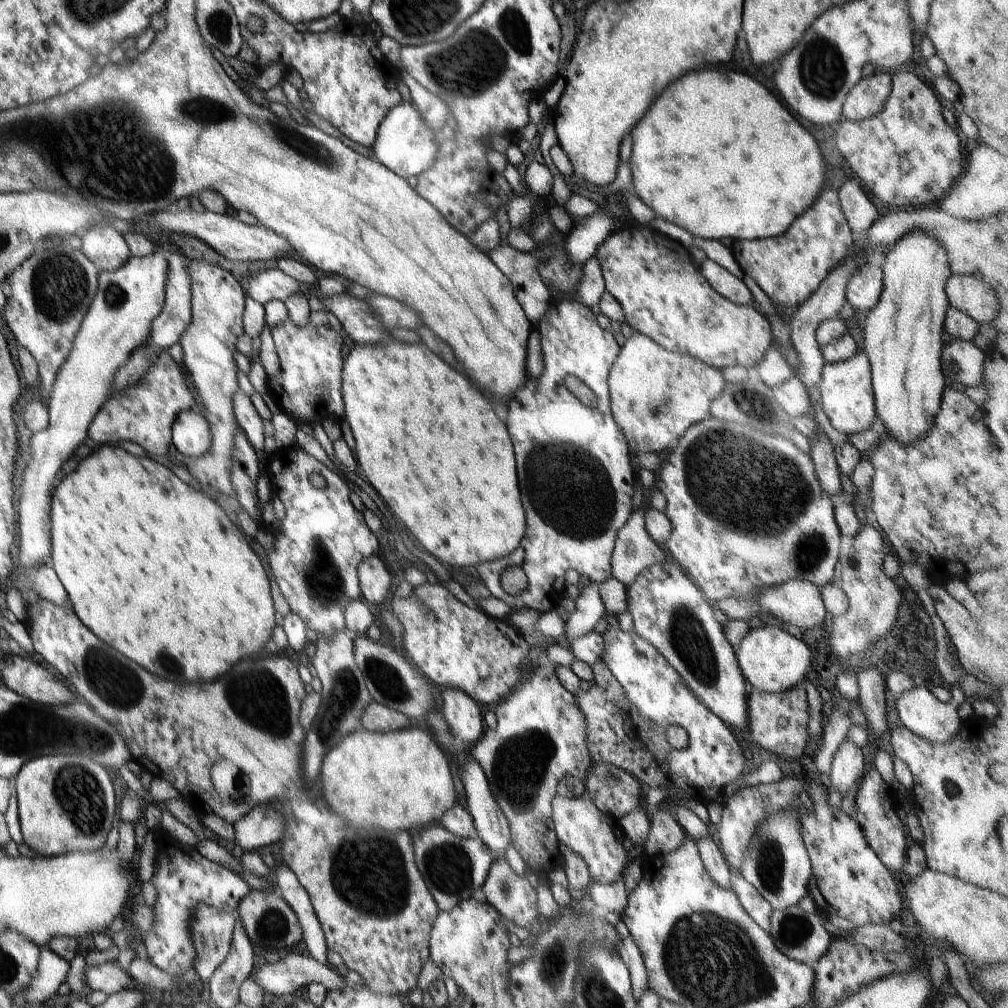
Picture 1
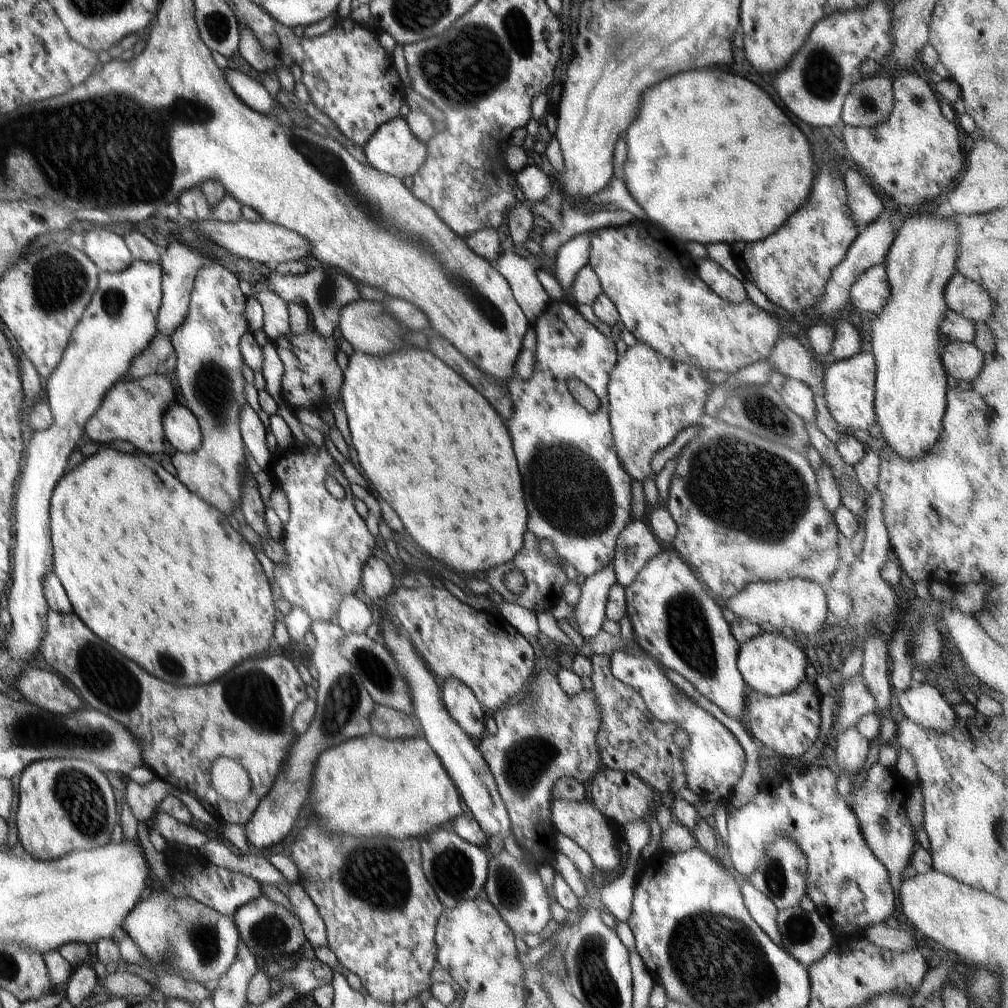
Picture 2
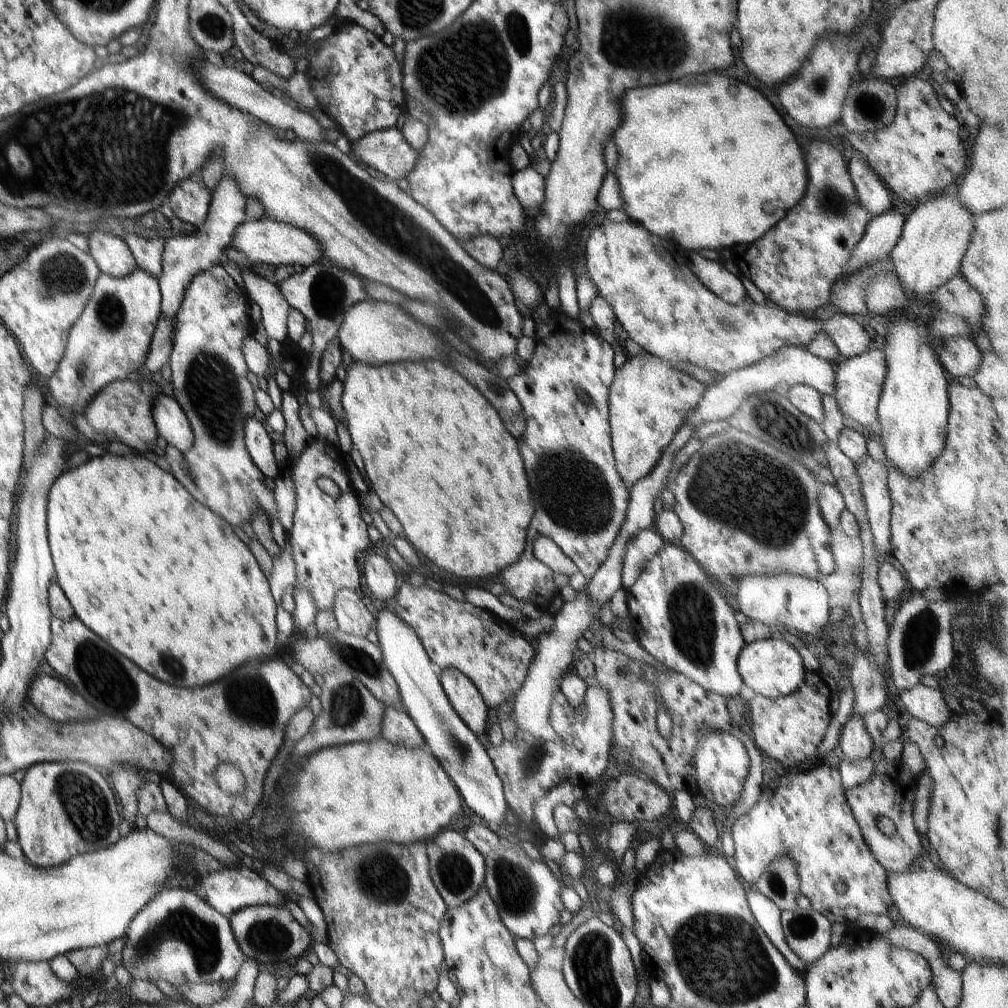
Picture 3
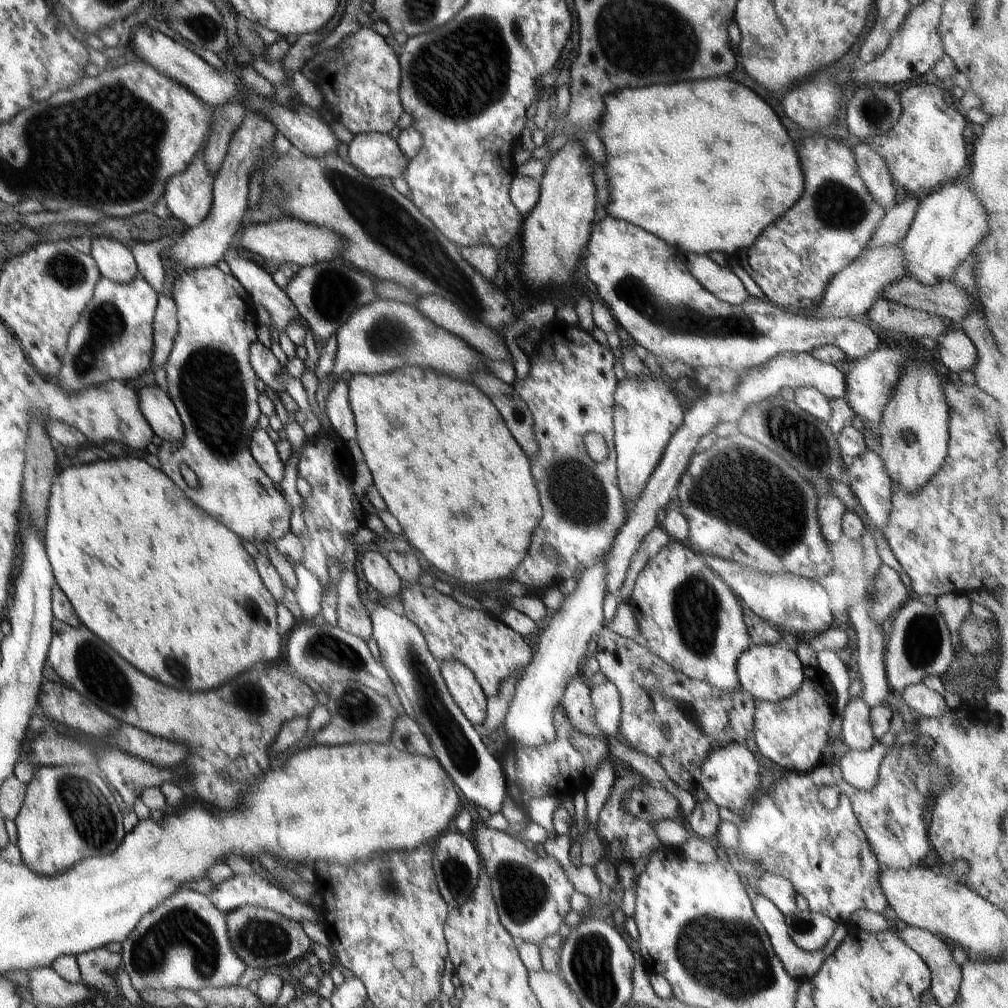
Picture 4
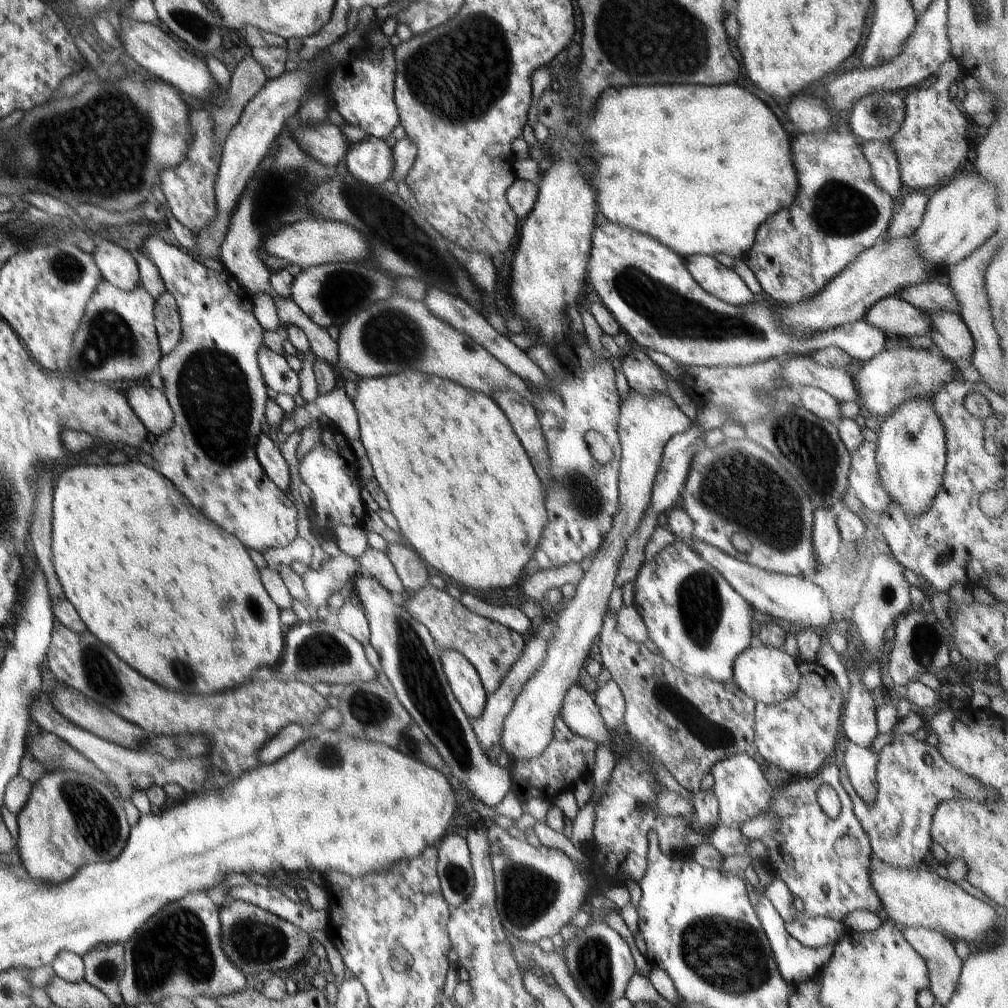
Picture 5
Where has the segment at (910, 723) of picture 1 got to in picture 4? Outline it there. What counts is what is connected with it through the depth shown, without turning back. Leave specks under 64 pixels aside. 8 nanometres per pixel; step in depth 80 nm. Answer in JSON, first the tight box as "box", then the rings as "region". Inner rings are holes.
{"box":[902,681,948,719],"region":[[[920,681],[902,690],[904,702],[916,717],[937,719],[948,711],[944,697]]]}

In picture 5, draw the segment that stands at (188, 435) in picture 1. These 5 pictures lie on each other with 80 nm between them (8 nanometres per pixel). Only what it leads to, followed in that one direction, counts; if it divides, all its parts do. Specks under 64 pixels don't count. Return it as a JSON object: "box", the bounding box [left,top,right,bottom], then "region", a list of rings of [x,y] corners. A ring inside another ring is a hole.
{"box":[120,384,173,437],"region":[[[137,384],[120,392],[123,392],[132,412],[152,434],[159,437],[172,426],[173,412],[161,390],[156,390],[149,384]]]}

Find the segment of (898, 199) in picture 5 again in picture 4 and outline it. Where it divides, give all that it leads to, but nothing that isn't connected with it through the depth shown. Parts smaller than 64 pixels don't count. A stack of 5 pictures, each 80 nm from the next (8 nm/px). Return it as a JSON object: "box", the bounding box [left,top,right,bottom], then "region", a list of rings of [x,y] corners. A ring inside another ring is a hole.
{"box":[851,142,897,211],"region":[[[860,142],[851,149],[856,157],[859,175],[873,199],[886,211],[891,211],[897,205],[896,188],[886,159],[871,149],[868,143]]]}

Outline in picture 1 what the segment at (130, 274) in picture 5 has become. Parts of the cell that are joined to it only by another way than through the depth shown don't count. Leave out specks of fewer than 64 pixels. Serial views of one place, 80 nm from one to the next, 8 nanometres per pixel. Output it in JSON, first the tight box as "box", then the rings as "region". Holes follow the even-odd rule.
{"box":[80,224,131,271],"region":[[[108,224],[89,228],[80,237],[81,251],[100,271],[119,269],[131,257],[124,237]]]}

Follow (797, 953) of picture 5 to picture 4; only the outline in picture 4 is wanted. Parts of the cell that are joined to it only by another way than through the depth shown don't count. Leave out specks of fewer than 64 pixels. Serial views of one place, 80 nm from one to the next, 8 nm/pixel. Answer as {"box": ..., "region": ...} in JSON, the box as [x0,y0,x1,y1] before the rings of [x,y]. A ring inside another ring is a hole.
{"box":[751,892,848,982],"region":[[[757,892],[757,895],[752,898],[751,903],[753,904],[756,916],[760,919],[762,926],[767,932],[772,948],[778,955],[785,973],[789,974],[791,979],[797,980],[798,982],[809,981],[820,970],[820,967],[826,958],[835,951],[835,948],[840,946],[840,943],[844,940],[844,937],[848,932],[848,930],[846,930],[846,924],[840,923],[838,928],[836,928],[833,937],[820,950],[817,950],[816,952],[806,952],[794,942],[788,932],[785,916],[778,910],[777,906],[774,906],[774,903],[771,900],[768,900],[768,898],[760,894],[760,892]]]}

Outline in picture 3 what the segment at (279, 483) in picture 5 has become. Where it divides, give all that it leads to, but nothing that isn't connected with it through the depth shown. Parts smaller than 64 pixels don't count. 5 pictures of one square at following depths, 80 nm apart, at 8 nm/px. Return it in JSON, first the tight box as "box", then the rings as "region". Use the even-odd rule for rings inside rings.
{"box":[243,416,280,479],"region":[[[254,416],[249,417],[243,426],[245,445],[253,463],[265,477],[276,479],[280,468],[273,451],[273,440],[264,426]]]}

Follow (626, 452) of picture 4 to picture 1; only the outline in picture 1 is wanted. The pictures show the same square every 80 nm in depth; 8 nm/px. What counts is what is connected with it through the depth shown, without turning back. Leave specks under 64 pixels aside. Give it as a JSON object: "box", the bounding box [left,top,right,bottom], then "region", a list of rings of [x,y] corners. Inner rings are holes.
{"box":[608,333,726,456],"region":[[[636,333],[625,341],[615,363],[609,370],[608,386],[611,413],[629,448],[629,456],[636,452],[658,453],[673,446],[693,424],[708,420],[711,414],[711,402],[720,396],[726,382],[720,369],[712,368],[691,354],[681,355],[670,352],[656,344],[655,340],[643,334]]]}

